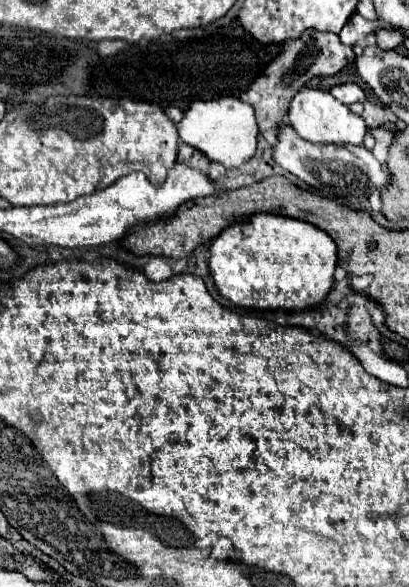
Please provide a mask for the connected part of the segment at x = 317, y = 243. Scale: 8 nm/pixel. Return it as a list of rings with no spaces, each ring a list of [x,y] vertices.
[[[255,214],[243,222],[225,228],[213,240],[209,252],[209,270],[215,286],[219,294],[235,306],[259,310],[303,310],[305,306],[319,306],[325,300],[327,292],[333,288],[337,246],[323,230],[303,220],[277,214]]]

